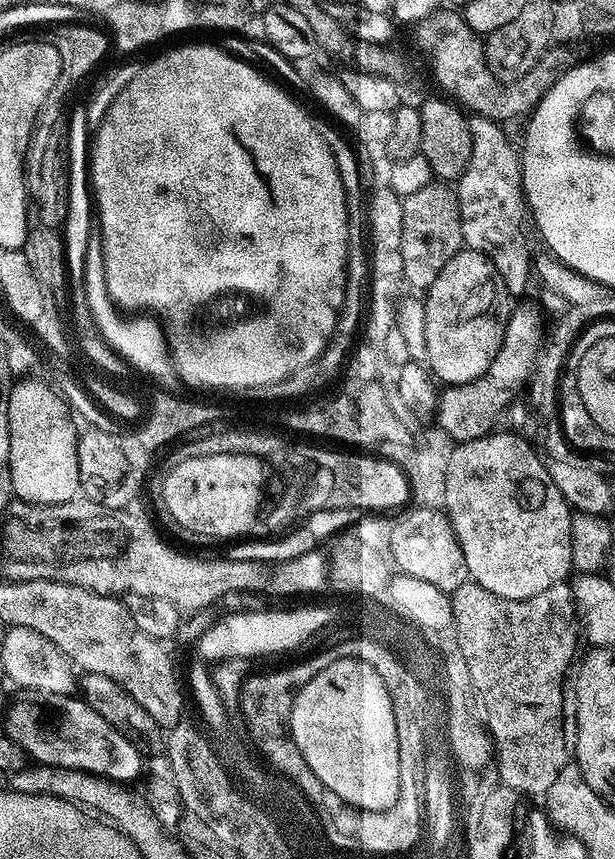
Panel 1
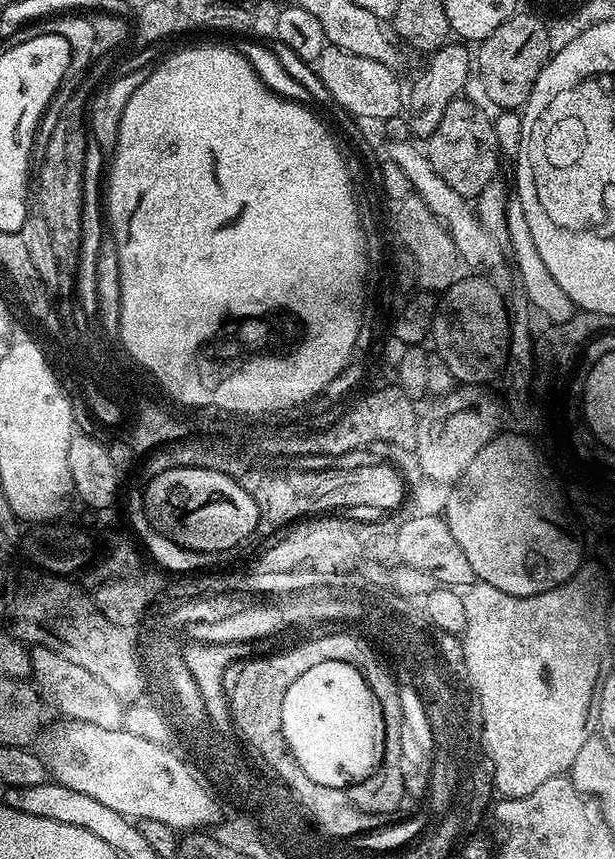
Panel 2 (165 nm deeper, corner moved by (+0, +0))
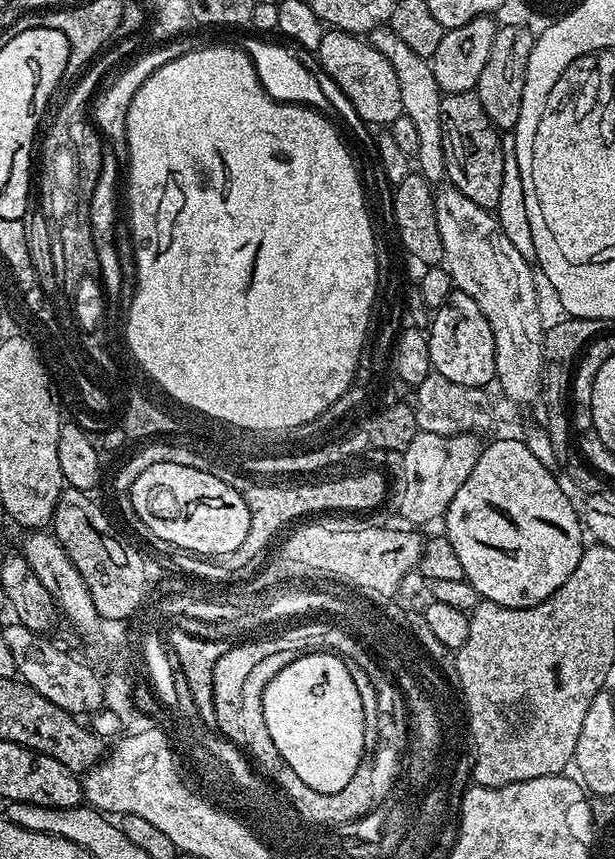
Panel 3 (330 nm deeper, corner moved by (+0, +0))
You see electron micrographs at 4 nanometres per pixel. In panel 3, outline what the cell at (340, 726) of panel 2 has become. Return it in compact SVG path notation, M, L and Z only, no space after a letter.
M308 650L297 655L266 686L264 691L266 730L274 738L276 753L288 763L290 770L314 790L331 794L344 791L350 778L362 765L364 756L365 706L354 686L351 672L339 655L328 650Z

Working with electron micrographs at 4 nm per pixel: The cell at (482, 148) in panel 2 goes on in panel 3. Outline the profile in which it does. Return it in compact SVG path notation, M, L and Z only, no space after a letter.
M449 92L440 101L442 142L446 154L447 183L462 192L482 208L495 210L499 206L503 176L503 146L501 133L486 118L482 102L471 92Z

